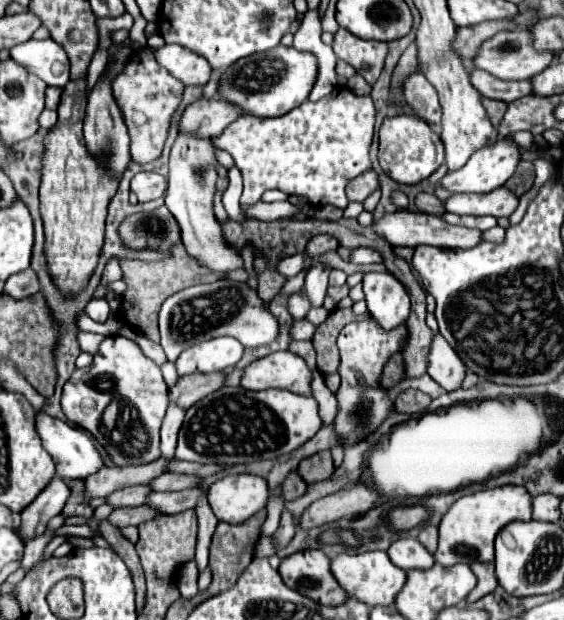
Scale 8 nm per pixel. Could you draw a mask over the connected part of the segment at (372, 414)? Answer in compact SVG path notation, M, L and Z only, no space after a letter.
M373 318L365 322L347 324L337 338L337 346L341 352L341 388L335 392L339 400L339 412L335 418L335 430L345 442L357 442L367 434L375 432L375 428L393 412L393 404L387 398L387 392L379 386L379 374L383 364L393 352L401 352L407 342L407 328L399 326L395 330L381 330Z

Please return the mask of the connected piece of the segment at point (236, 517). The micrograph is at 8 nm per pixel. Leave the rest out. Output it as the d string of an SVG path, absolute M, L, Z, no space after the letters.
M235 474L213 482L207 490L207 498L213 514L219 520L239 524L265 508L269 488L261 476Z

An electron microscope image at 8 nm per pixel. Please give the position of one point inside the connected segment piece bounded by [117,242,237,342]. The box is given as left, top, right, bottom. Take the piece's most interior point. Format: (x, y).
(148, 283)

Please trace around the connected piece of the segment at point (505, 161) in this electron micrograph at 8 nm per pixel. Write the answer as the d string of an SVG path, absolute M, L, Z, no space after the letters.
M499 138L493 146L487 146L479 152L475 152L469 162L455 172L447 172L437 184L451 194L487 194L499 186L503 186L515 172L519 164L519 150L517 144L511 138Z

